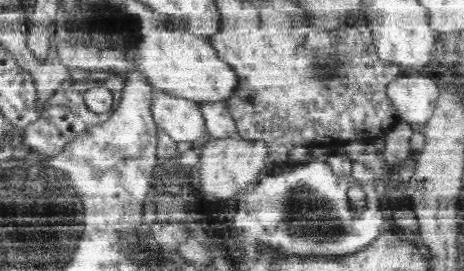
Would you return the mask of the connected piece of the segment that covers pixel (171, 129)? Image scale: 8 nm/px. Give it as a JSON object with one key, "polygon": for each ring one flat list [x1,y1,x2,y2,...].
{"polygon":[[157,91,152,105,154,120,176,142,190,141,195,145,212,140,206,128,200,103]]}

